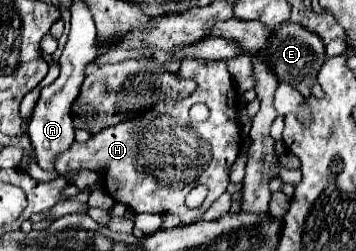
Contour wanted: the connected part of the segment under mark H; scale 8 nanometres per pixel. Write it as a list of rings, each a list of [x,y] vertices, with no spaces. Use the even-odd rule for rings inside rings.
[[[187,58],[181,62],[175,76],[181,76],[181,80],[193,80],[197,84],[195,92],[181,100],[165,100],[155,108],[149,108],[149,112],[137,112],[131,120],[123,120],[117,126],[91,134],[87,142],[73,142],[69,150],[57,156],[55,170],[65,174],[77,168],[101,168],[107,194],[133,212],[159,216],[173,214],[179,216],[183,224],[201,218],[227,190],[229,168],[241,152],[243,138],[239,128],[237,92],[225,62],[197,62]],[[197,102],[209,108],[209,118],[205,122],[193,122],[189,118],[189,108]],[[197,184],[205,184],[209,196],[199,208],[191,210],[185,206],[185,196]]]

